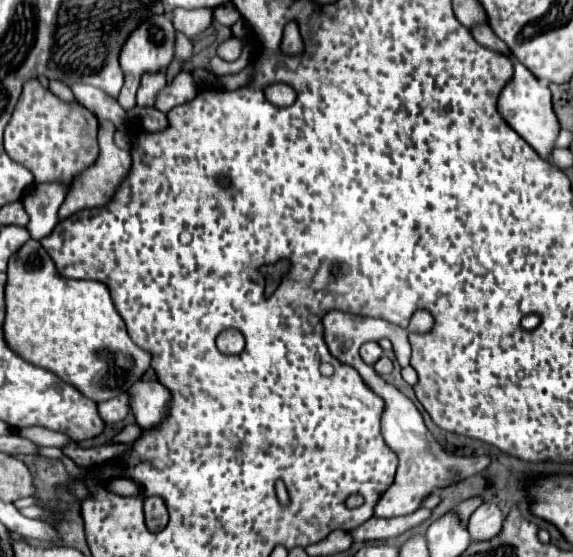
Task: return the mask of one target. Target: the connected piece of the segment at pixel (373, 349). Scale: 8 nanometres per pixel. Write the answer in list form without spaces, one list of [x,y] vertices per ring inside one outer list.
[[[366,342],[362,348],[360,348],[360,356],[366,364],[374,364],[380,359],[382,355],[382,348],[379,346],[378,342]]]

